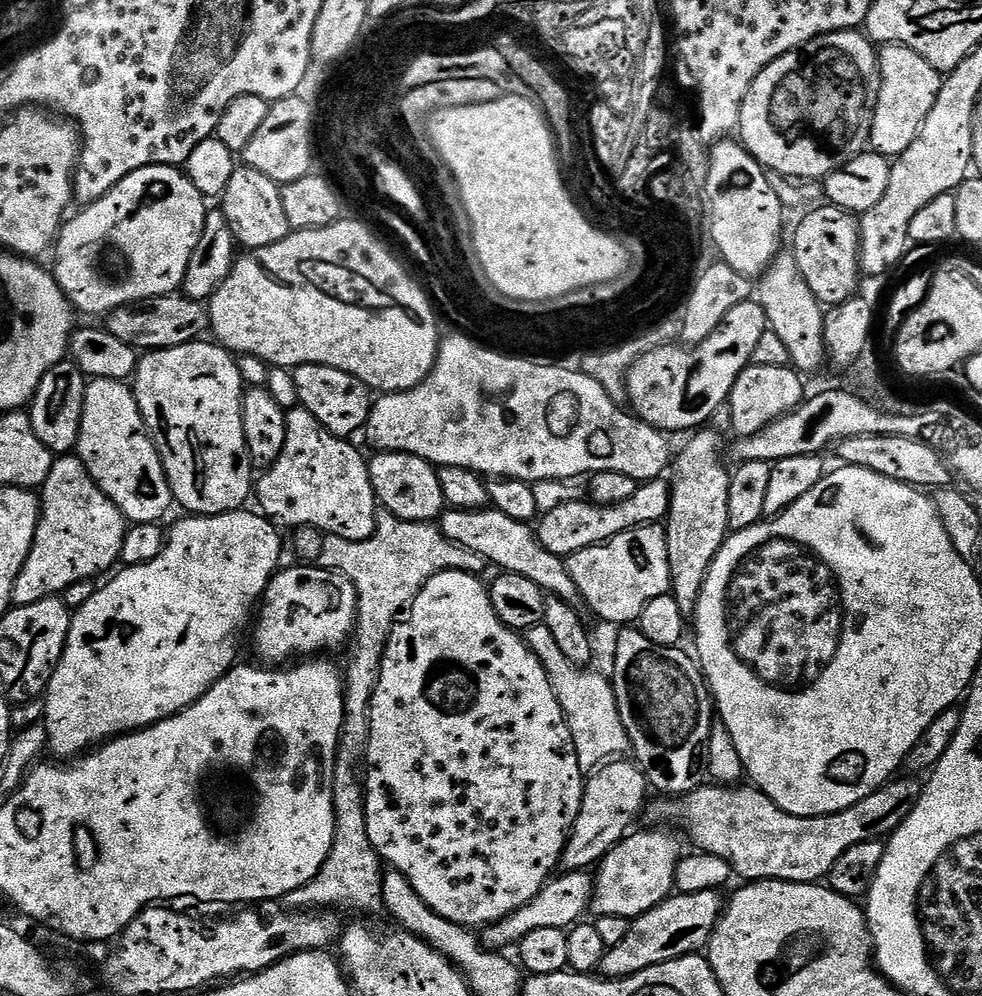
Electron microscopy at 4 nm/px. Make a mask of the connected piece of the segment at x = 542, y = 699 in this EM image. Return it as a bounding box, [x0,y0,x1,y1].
[363,572,586,930]

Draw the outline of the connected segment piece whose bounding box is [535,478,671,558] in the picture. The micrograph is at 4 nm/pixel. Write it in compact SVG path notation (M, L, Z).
M665 479L645 481L639 485L634 495L616 504L600 505L587 500L568 500L557 508L552 508L539 517L536 537L546 550L555 556L569 557L578 550L586 550L592 545L604 544L626 530L646 524L661 523L669 512L671 485Z

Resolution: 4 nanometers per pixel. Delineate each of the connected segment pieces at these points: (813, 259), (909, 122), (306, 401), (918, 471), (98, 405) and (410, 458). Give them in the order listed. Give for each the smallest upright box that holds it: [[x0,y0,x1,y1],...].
[[790,206,862,306],[871,44,942,158],[292,364,374,438],[834,436,950,490],[75,379,173,524],[368,451,446,524]]

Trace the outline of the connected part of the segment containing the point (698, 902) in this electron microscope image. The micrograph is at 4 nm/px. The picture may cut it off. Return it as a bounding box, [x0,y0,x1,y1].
[598,890,722,980]

